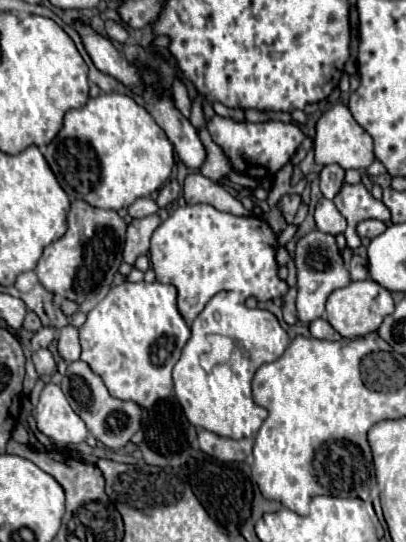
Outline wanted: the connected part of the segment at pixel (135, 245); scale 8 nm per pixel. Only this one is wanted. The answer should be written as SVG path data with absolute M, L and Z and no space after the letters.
M159 209L155 215L143 217L143 219L133 219L131 225L127 227L127 241L123 249L123 261L133 265L137 257L149 253L149 239L153 231L167 219L167 211Z

